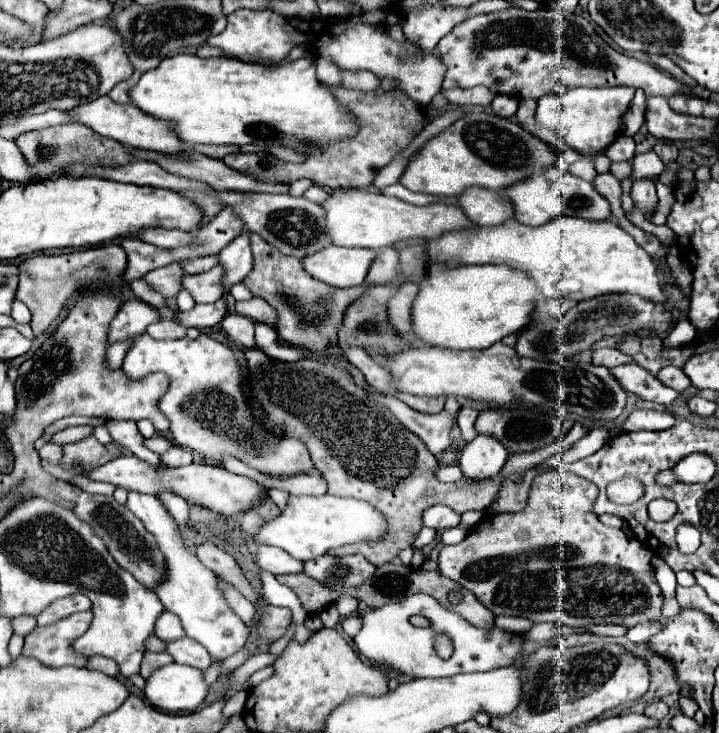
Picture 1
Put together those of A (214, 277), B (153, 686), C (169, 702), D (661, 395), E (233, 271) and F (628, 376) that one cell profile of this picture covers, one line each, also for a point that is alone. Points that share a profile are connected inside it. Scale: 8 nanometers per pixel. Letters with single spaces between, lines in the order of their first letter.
A
B C
D F
E

